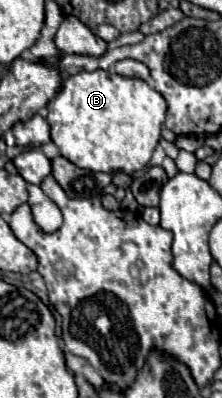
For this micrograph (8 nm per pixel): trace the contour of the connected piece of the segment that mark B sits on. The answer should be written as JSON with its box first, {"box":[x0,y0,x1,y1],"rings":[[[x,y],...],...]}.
{"box":[46,70,166,174],"rings":[[[94,70],[64,80],[60,94],[48,102],[46,120],[52,128],[52,142],[78,168],[132,174],[148,166],[160,140],[164,118],[166,102],[150,84],[138,78]]]}

